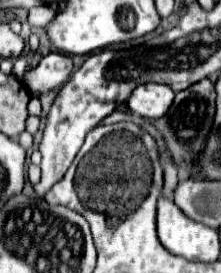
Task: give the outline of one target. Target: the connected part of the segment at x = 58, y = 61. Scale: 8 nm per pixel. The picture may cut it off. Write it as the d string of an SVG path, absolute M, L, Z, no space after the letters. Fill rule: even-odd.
M50 51L42 61L28 73L24 73L24 85L38 97L46 95L52 89L62 87L72 73L72 59L64 53Z

